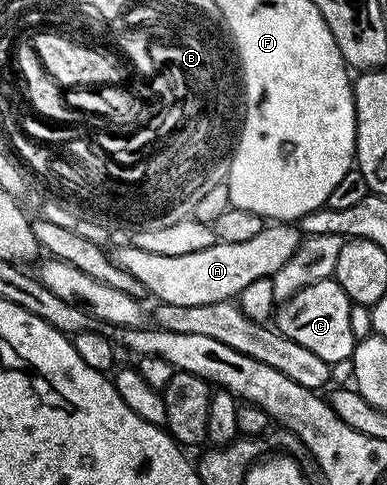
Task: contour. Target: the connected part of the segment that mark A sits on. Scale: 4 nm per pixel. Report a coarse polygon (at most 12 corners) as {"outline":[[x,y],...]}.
{"outline":[[274,221],[252,241],[112,255],[164,303],[215,303],[271,278],[300,242]]}

